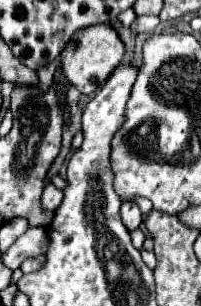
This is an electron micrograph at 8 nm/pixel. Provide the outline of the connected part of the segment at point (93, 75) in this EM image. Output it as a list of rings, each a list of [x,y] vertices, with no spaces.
[[[110,23],[92,25],[92,27],[76,31],[76,35],[62,49],[62,53],[60,53],[62,75],[66,77],[66,81],[76,85],[80,93],[90,95],[110,77],[110,73],[122,61],[122,55],[124,55],[124,45],[118,37],[118,33],[112,29],[112,25]]]

